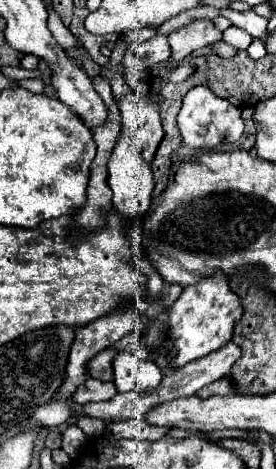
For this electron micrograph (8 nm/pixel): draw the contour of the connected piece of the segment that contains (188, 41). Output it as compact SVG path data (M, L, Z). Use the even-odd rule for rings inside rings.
M196 19L190 25L172 31L168 39L170 39L170 51L172 51L168 67L174 69L182 59L192 55L196 49L218 43L222 39L222 33L214 27L210 19Z

